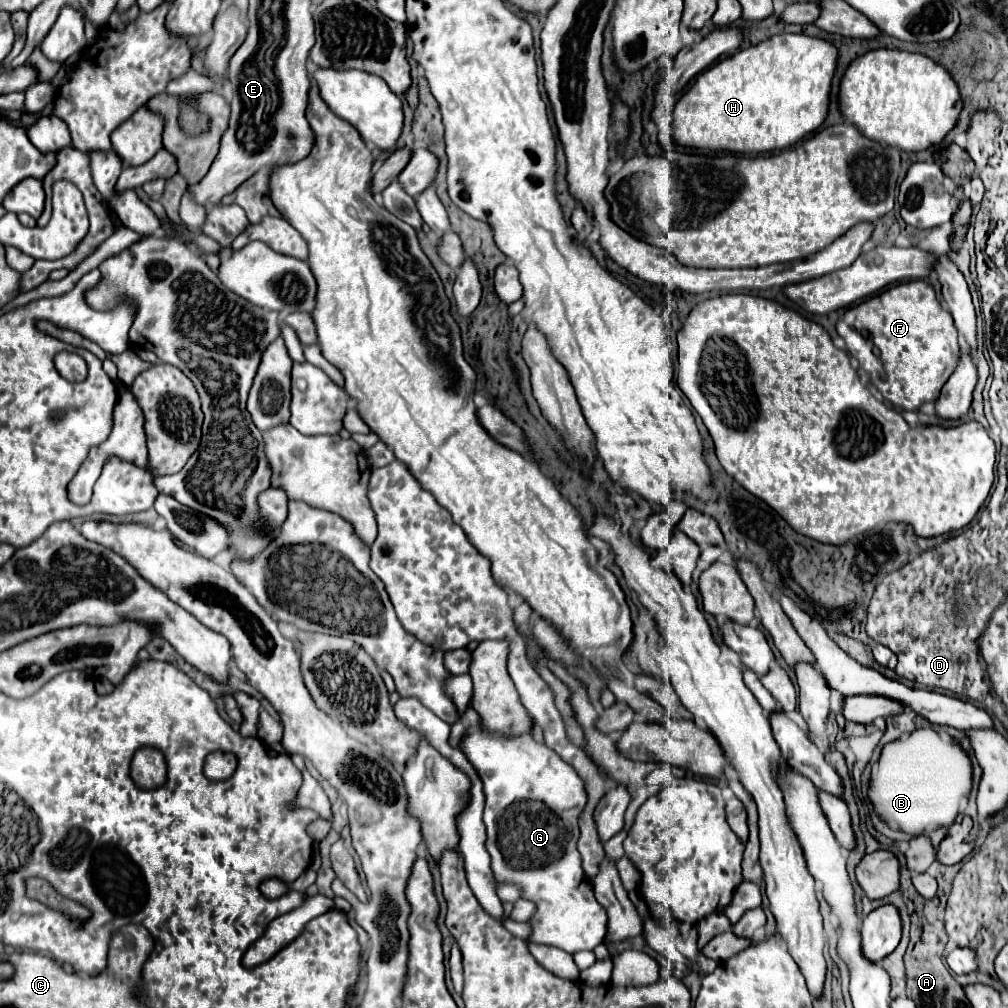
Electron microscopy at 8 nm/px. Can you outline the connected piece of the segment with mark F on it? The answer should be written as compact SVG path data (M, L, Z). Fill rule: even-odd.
M926 281L894 285L850 307L838 319L836 331L884 399L904 411L916 411L922 403L934 401L960 359L952 315L942 309Z

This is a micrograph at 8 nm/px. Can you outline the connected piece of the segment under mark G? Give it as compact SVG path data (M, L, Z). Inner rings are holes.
M478 727L468 733L468 739L462 741L460 749L484 781L484 825L488 831L486 849L492 857L494 877L498 883L512 883L520 887L522 899L536 905L536 911L528 921L532 933L526 941L558 947L570 955L584 949L592 951L604 941L606 915L604 907L596 903L592 885L582 871L582 859L576 847L580 837L578 819L588 803L584 781L568 763L560 759L560 755L556 755L556 751L548 749L544 743L534 741L530 735L524 735L522 739L504 739L504 735L486 733Z

